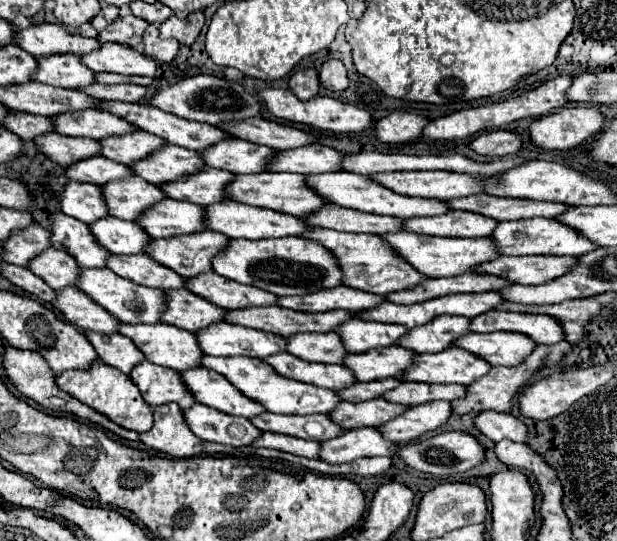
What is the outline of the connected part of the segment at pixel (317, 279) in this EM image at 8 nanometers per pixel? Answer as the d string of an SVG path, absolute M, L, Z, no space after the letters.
M297 236L229 240L229 244L211 260L211 268L219 276L257 286L275 296L305 296L309 292L341 284L341 270L333 262L333 256L329 256L325 248L319 248L319 244L313 244L311 240L301 240Z

